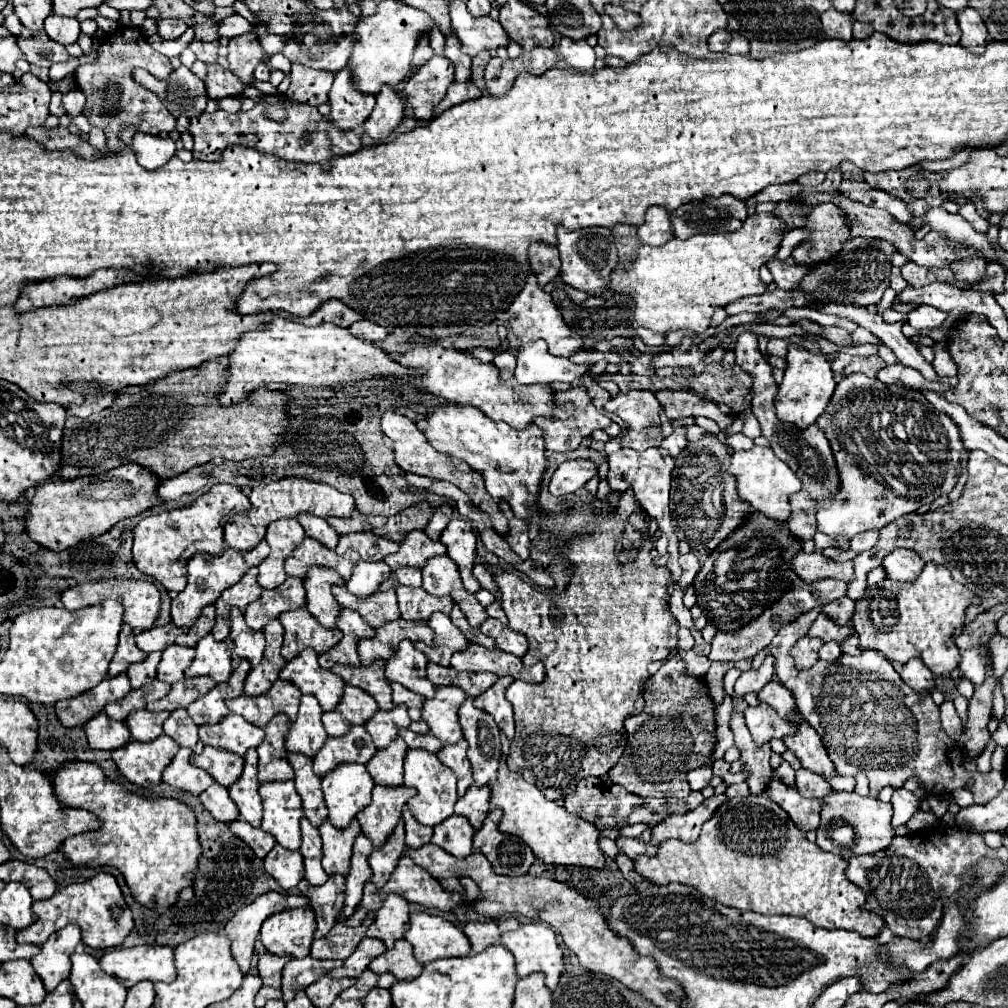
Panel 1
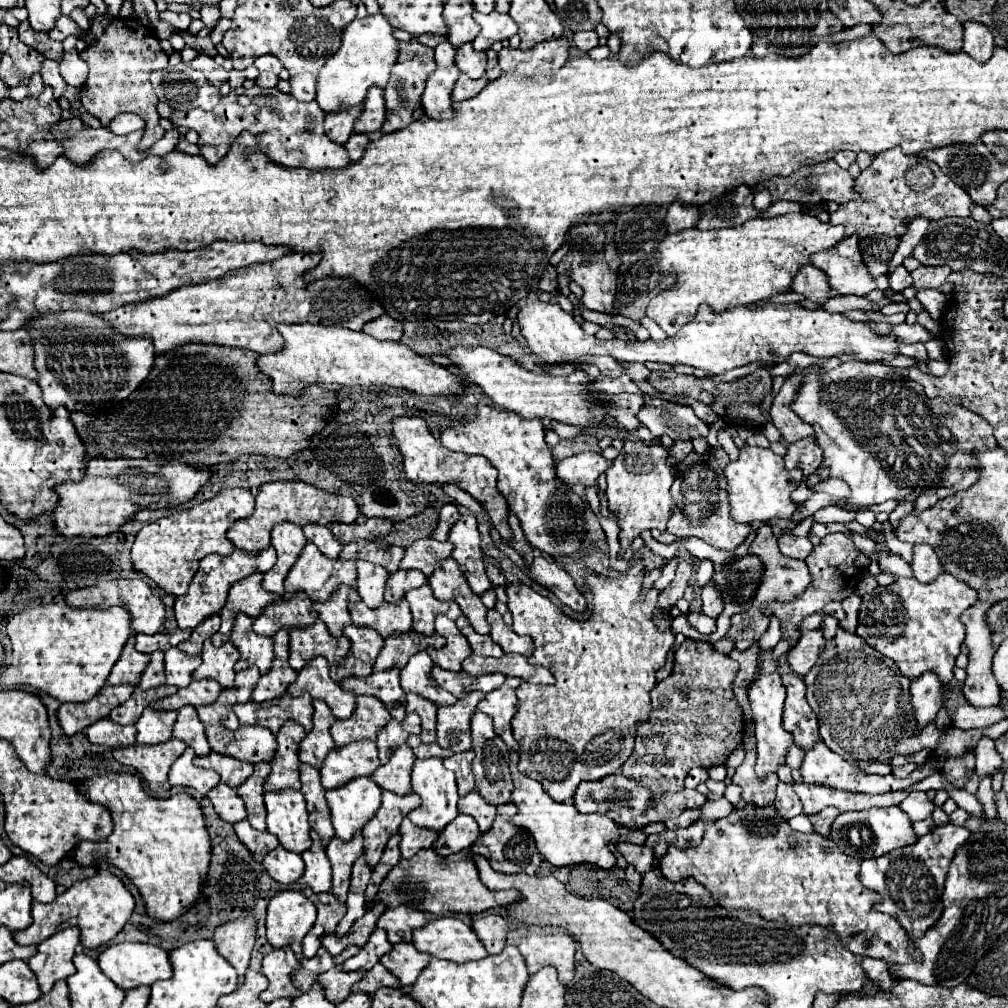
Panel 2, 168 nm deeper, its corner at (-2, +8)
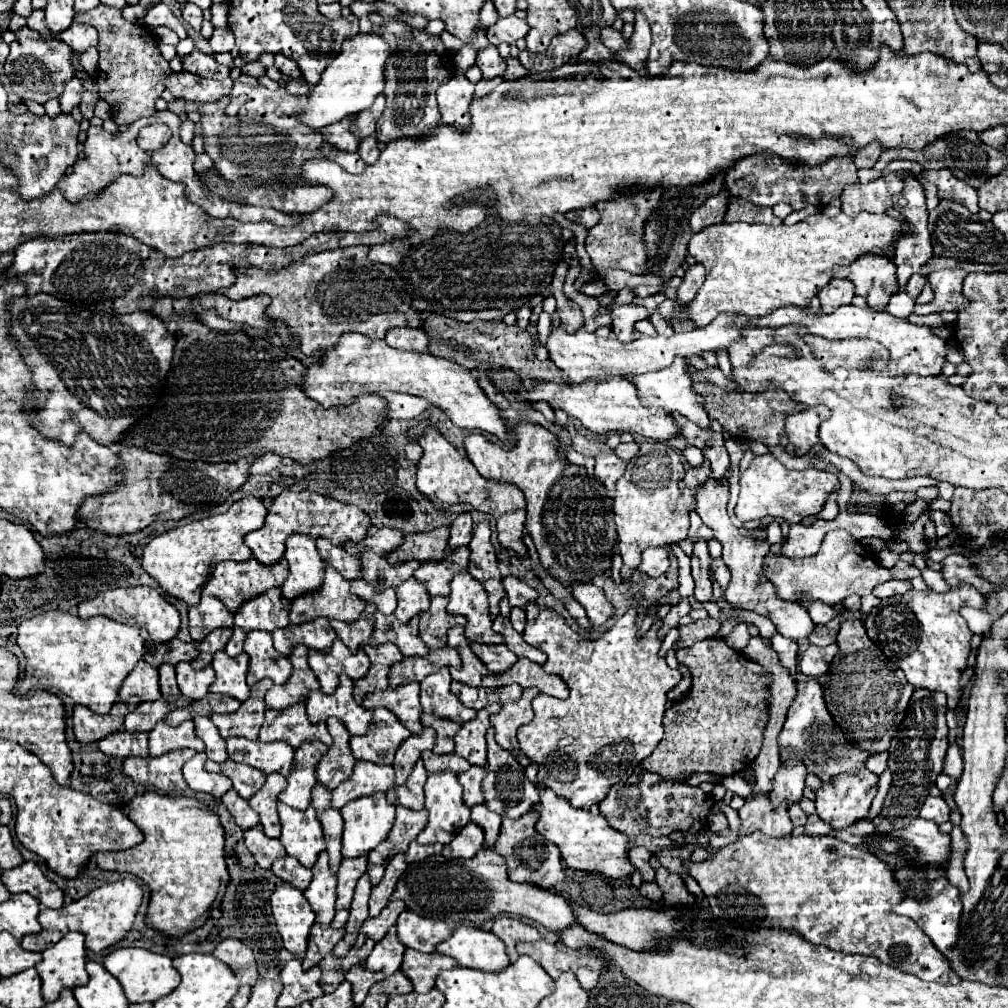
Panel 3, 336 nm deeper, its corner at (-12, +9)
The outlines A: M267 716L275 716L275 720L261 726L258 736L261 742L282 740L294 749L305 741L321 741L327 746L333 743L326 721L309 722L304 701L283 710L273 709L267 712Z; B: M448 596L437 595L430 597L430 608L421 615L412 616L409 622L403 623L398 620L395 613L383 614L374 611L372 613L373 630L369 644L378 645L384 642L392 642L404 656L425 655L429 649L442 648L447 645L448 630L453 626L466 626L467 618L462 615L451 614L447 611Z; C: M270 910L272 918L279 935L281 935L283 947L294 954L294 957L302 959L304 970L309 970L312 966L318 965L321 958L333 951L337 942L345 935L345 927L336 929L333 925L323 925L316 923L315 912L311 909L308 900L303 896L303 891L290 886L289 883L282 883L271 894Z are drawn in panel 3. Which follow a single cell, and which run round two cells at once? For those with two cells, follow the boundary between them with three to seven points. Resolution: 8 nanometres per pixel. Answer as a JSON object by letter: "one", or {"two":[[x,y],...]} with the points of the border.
{"A":"one","B":{"two":[[420,615],[418,634],[420,639],[430,648]]},"C":{"two":[[316,923],[309,930],[307,947],[302,959]]}}

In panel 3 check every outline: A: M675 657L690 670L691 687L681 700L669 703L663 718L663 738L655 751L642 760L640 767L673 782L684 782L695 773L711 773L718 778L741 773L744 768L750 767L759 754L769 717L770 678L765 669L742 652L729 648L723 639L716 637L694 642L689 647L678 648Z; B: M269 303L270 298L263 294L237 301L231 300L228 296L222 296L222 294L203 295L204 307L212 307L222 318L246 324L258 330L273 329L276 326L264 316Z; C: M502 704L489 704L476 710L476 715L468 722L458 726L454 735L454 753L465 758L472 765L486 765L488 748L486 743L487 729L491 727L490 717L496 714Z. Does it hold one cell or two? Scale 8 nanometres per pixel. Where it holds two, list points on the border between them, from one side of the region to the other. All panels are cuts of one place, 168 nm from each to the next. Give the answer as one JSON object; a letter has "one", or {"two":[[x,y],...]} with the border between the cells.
{"A":"one","B":"one","C":"one"}

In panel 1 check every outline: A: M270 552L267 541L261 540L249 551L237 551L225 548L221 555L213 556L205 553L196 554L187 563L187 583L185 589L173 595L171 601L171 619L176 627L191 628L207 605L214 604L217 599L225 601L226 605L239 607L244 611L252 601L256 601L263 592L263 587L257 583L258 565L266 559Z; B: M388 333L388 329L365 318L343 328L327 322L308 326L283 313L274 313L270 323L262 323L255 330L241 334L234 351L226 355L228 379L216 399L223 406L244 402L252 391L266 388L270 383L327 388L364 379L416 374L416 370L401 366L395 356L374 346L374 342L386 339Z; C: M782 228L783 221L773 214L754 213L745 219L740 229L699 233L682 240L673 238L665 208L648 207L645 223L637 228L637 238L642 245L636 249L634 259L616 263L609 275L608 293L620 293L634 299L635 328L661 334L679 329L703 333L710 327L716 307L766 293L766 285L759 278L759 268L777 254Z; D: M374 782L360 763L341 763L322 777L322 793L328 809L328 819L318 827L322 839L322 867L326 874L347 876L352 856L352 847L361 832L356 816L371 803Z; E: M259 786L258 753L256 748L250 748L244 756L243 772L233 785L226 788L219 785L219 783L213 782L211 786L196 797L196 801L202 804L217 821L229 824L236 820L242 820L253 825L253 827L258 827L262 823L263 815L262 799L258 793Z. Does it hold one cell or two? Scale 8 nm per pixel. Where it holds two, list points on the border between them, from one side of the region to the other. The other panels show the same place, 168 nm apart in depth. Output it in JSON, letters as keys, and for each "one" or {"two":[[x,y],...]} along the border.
{"A":{"two":[[257,566],[251,566],[233,584],[230,584],[219,595],[220,597]]},"B":{"two":[[347,328],[349,332],[358,338],[372,343]]},"C":{"two":[[674,238],[657,245],[642,244]]},"D":{"two":[[355,818],[343,828],[334,826],[328,819]]},"E":{"two":[[228,788],[228,797],[237,807],[240,819]]}}

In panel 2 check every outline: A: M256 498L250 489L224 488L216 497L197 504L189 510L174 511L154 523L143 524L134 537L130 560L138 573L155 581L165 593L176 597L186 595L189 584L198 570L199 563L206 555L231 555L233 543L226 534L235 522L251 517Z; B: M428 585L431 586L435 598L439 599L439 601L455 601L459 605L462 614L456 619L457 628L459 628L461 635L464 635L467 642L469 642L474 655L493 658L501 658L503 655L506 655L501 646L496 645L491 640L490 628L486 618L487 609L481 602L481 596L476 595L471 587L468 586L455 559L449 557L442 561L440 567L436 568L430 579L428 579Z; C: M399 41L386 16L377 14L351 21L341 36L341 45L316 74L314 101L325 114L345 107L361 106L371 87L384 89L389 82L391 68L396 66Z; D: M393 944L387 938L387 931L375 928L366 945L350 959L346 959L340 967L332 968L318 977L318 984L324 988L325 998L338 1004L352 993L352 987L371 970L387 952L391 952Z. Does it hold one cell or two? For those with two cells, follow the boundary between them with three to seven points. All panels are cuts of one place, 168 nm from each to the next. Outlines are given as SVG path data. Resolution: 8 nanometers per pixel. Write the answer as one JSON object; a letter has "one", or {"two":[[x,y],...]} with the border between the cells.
{"A":"one","B":{"two":[[461,614],[475,631],[489,636]]},"C":"one","D":{"two":[[339,967],[345,971],[358,968],[366,969]]}}

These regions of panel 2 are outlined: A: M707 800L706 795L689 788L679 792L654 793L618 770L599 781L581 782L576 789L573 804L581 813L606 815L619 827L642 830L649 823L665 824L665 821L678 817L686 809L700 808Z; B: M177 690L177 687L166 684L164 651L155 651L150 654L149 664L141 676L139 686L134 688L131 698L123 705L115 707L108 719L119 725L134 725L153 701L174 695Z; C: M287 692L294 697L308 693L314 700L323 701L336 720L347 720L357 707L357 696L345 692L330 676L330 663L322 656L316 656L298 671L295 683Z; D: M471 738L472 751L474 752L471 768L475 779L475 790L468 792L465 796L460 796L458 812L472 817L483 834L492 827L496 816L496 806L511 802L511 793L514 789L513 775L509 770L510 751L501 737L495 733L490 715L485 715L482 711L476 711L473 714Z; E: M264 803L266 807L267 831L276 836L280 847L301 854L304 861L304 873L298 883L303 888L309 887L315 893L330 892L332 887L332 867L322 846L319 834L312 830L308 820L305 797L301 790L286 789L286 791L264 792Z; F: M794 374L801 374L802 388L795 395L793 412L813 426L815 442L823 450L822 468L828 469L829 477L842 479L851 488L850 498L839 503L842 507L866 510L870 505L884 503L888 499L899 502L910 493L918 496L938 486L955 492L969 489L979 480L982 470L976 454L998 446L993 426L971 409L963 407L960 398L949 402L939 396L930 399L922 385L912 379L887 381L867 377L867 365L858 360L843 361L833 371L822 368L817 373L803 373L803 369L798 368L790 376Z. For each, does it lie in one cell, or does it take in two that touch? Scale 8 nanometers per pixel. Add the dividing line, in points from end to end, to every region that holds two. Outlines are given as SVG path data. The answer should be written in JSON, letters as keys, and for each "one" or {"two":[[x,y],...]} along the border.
{"A":"one","B":{"two":[[165,684],[146,690],[137,686]]},"C":"one","D":{"two":[[475,790],[485,799],[495,806]]},"E":{"two":[[311,829],[309,831],[310,846],[301,854]]},"F":"one"}

